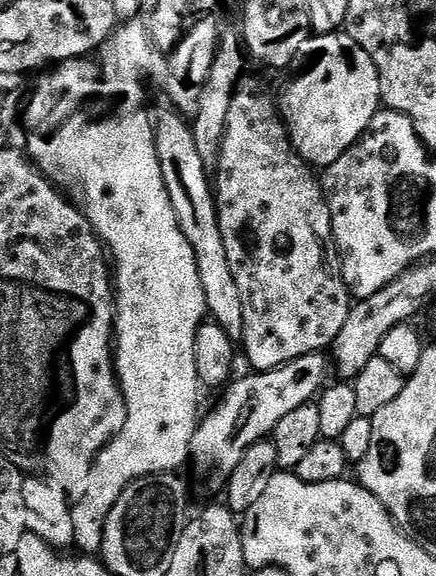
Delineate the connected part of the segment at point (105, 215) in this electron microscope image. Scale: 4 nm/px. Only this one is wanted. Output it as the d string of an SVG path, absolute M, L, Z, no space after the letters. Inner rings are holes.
M130 17L123 23L126 24L123 27L121 24L111 34L110 38L98 48L96 52L98 63L93 63L93 58L83 57L80 59L70 59L67 63L57 64L53 69L47 70L43 74L47 75L39 81L38 88L31 95L29 92L28 98L24 103L24 115L26 111L24 130L34 131L34 154L30 156L30 159L32 160L34 156L38 155L37 159L33 162L36 163L42 159L42 162L37 165L39 168L43 163L53 163L58 171L61 171L64 167L78 167L78 171L82 171L82 179L86 179L86 185L82 188L87 203L87 207L84 207L84 214L89 219L91 227L94 228L94 234L102 240L103 244L108 248L109 254L112 256L112 275L116 286L116 314L114 317L113 342L114 369L118 373L118 384L122 387L122 396L126 402L126 420L124 421L124 429L120 429L117 437L94 459L90 476L86 478L84 484L86 492L79 497L78 504L75 502L70 509L72 526L76 528L74 547L77 550L82 550L79 551L82 553L101 552L104 525L108 521L108 513L112 513L112 505L116 505L120 493L124 493L124 489L129 483L135 483L137 479L144 479L148 475L177 472L179 470L177 467L182 467L185 463L188 463L190 459L190 442L194 436L194 430L197 429L200 422L200 414L198 415L198 389L200 390L200 382L196 369L196 337L199 327L204 323L208 315L204 285L200 283L200 269L196 265L196 253L192 249L192 245L188 243L188 237L184 237L184 233L180 229L176 213L172 209L172 201L168 197L168 189L164 185L164 173L162 172L162 166L156 153L154 130L150 124L149 110L147 110L146 91L142 88L142 82L145 79L155 79L158 83L164 82L165 79L169 80L171 78L170 67L167 65L160 48L154 44L154 39L150 35L150 29L145 18ZM86 95L119 95L122 98L122 104L111 115L106 115L103 119L93 119L86 112Z

